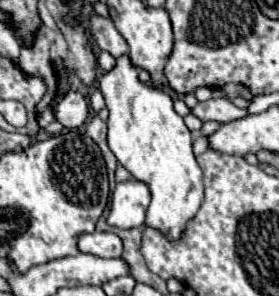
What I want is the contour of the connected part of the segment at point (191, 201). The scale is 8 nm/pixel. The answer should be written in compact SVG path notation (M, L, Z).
M124 54L116 58L110 72L100 76L100 90L110 110L108 146L118 162L150 186L152 202L146 212L146 224L166 230L166 236L178 240L190 218L198 212L204 198L202 170L192 152L192 136L184 120L174 112L172 98L166 90L138 80L138 68Z

